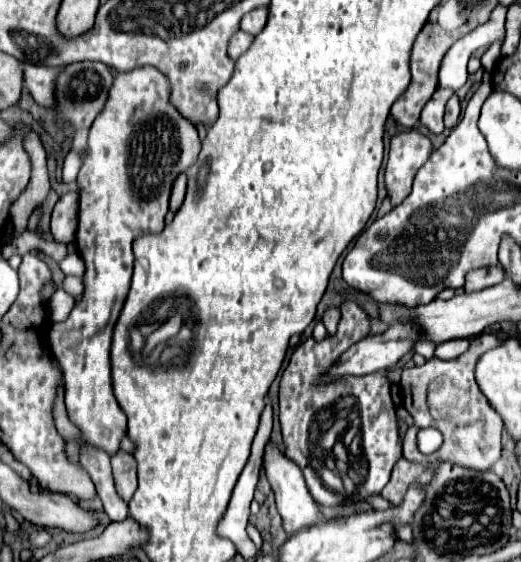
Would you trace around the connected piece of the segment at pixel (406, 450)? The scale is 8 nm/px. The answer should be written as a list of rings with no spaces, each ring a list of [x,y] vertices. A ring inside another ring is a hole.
[[[479,334],[469,340],[467,352],[453,360],[441,360],[433,356],[423,366],[405,368],[401,376],[401,394],[403,406],[413,416],[415,426],[409,426],[403,436],[403,456],[411,462],[429,464],[433,460],[447,460],[461,466],[469,466],[473,470],[489,470],[501,454],[501,432],[503,420],[489,404],[485,394],[479,390],[475,382],[475,364],[489,350],[495,348],[501,340],[493,334]],[[421,428],[437,428],[443,434],[443,444],[433,454],[423,454],[417,448],[417,432]]]

